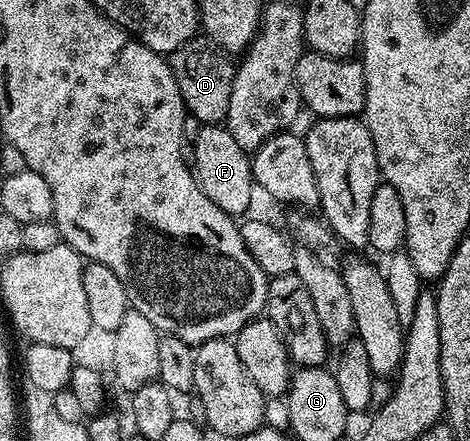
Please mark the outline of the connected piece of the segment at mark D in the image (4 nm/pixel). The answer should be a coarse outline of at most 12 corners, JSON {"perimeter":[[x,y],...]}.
{"perimeter":[[194,38],[168,53],[185,111],[221,124],[235,64]]}

